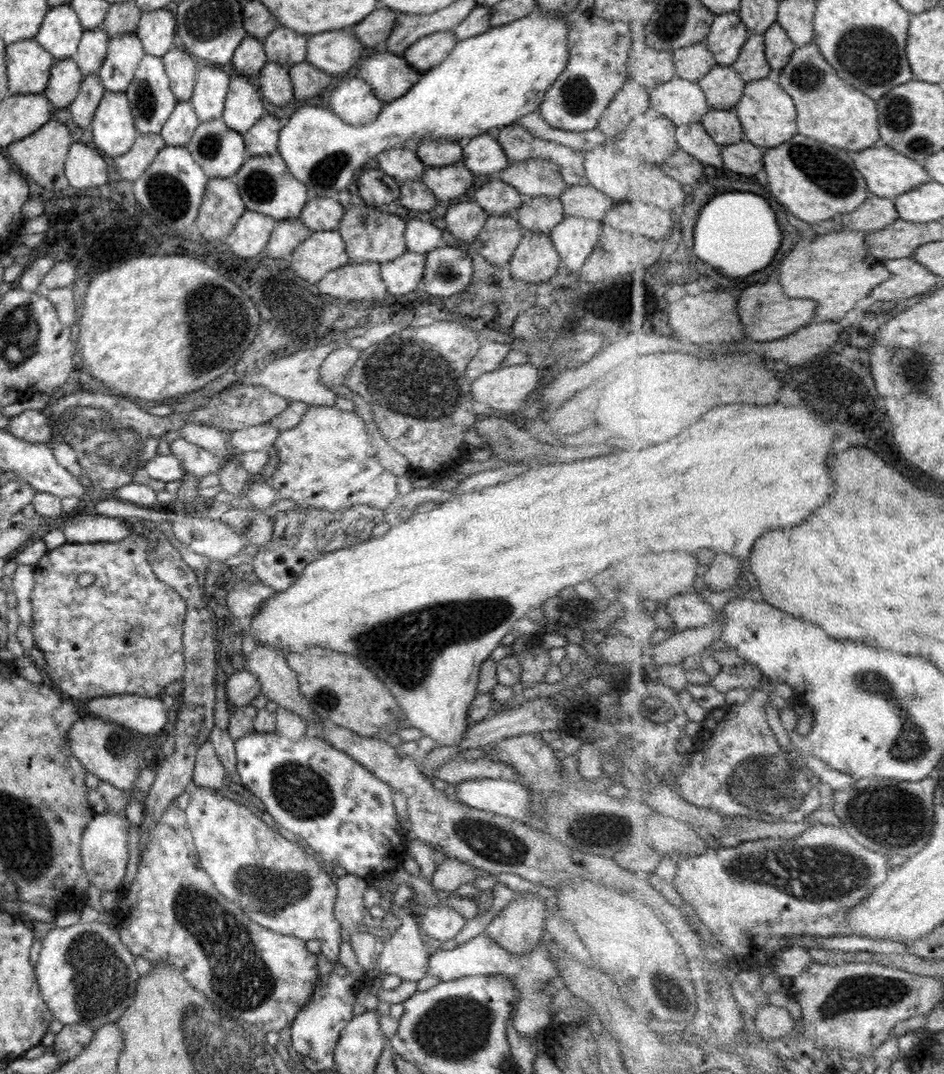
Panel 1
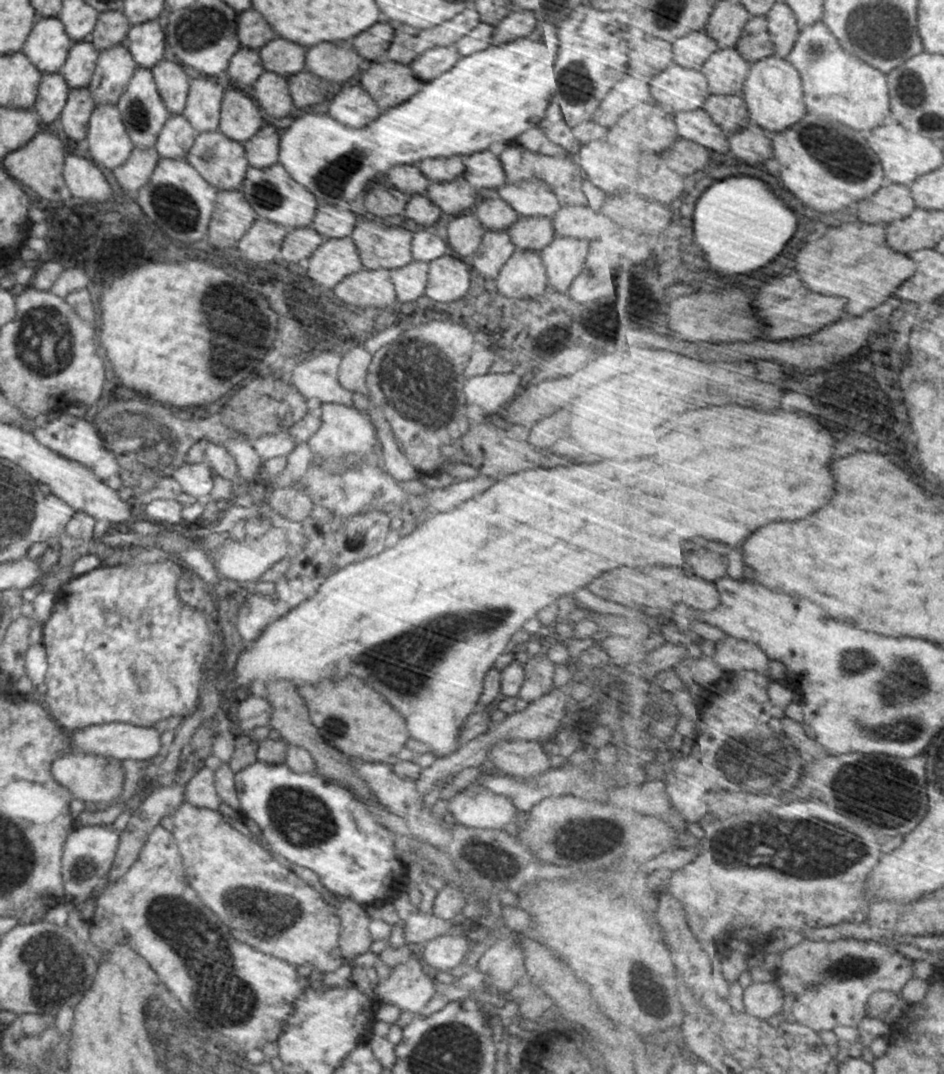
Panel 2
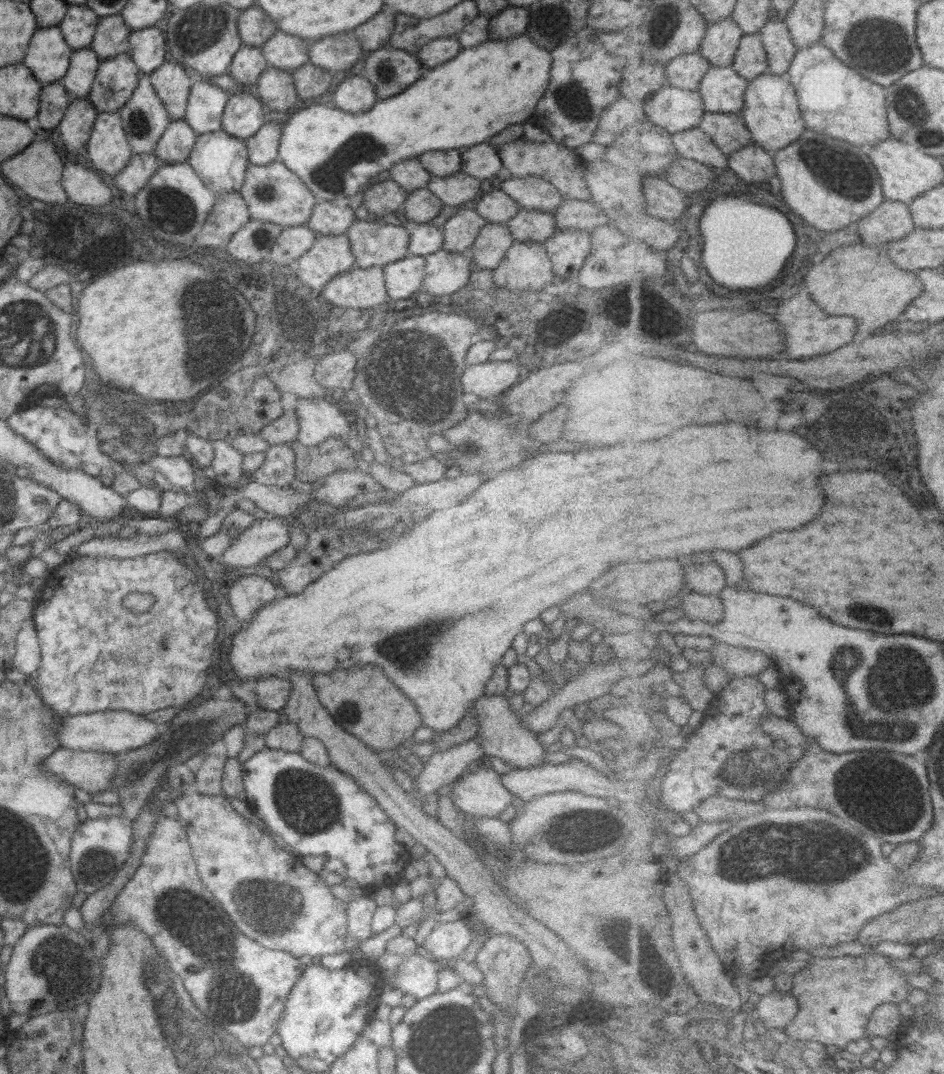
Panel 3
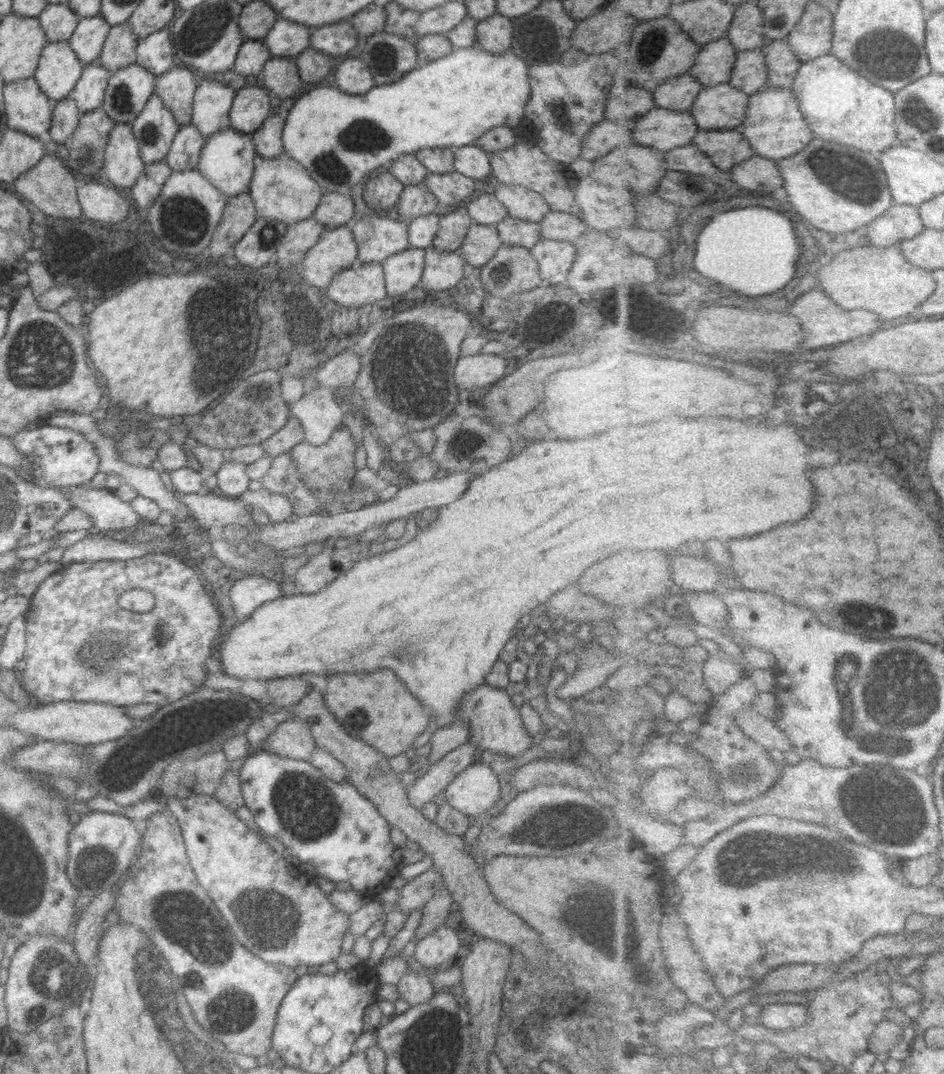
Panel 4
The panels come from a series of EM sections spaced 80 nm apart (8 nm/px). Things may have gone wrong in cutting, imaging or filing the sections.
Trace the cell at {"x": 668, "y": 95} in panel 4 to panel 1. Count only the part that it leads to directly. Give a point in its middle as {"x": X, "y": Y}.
{"x": 692, "y": 64}

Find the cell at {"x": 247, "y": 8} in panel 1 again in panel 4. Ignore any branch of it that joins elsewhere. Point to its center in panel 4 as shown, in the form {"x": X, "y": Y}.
{"x": 255, "y": 21}

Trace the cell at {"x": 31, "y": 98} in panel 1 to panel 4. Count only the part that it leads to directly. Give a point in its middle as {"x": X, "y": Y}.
{"x": 15, "y": 153}

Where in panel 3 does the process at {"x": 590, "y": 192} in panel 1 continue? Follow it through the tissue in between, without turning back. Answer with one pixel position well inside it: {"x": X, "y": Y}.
{"x": 572, "y": 216}

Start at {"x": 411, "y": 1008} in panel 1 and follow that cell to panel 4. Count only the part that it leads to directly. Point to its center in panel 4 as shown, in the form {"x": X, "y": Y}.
{"x": 427, "y": 1050}

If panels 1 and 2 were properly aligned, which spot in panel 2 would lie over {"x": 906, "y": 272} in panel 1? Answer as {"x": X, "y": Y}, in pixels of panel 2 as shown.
{"x": 926, "y": 265}

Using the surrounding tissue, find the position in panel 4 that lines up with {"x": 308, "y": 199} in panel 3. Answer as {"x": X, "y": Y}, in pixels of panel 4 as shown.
{"x": 312, "y": 188}

